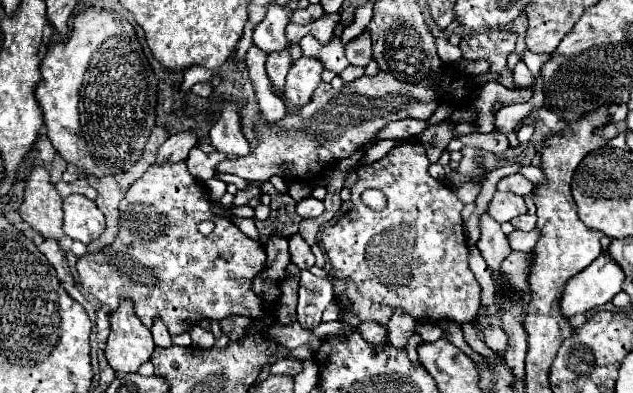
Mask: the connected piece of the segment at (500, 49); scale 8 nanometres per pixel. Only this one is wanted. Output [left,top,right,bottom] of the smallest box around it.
[459,31,519,89]

